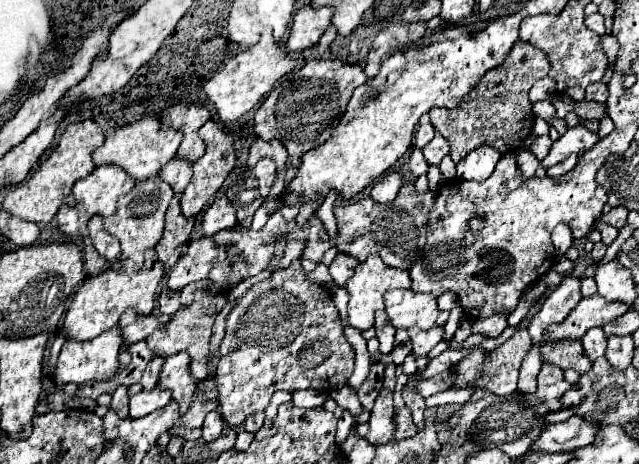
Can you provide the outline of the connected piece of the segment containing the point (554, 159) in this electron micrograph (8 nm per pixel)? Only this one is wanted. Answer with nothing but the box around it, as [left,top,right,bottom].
[542,123,600,167]

